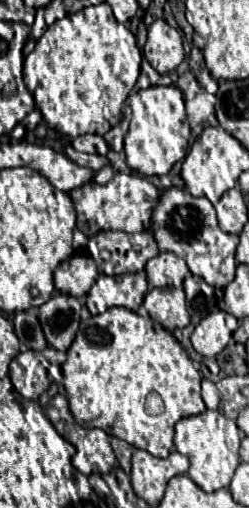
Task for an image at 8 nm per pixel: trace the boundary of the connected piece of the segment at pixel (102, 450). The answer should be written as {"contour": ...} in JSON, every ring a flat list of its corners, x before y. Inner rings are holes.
{"contour":[[57,393,49,401,45,413,49,415,49,421,53,423,57,433,75,445,75,449,77,449,77,453,73,455,75,469,81,471,83,475,109,473,115,467,115,455,109,445,109,435,101,429,81,427,73,419,73,415,67,407,57,407,57,405,69,405,67,397,63,393]]}

